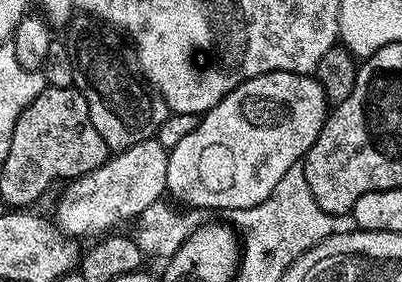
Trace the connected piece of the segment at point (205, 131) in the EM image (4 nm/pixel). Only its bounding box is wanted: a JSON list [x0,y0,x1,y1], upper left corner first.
[167,70,329,212]

